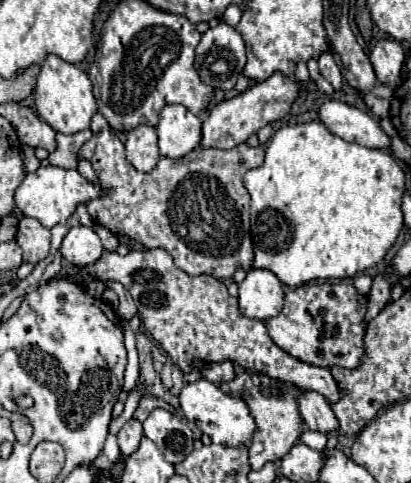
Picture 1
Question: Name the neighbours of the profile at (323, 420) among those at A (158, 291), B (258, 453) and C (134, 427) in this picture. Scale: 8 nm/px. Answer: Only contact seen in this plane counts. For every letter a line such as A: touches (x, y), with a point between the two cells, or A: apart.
A: touches (318, 392)
B: touches (298, 409)
C: apart

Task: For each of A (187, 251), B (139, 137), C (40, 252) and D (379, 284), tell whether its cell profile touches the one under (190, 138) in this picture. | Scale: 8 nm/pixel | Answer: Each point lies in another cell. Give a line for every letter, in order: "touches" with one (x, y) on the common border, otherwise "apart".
A: touches (179, 157)
B: touches (157, 141)
C: apart
D: apart

